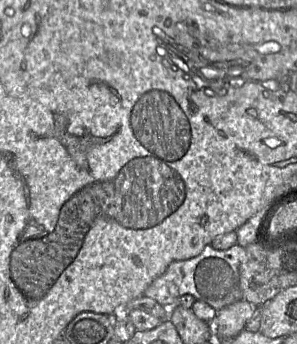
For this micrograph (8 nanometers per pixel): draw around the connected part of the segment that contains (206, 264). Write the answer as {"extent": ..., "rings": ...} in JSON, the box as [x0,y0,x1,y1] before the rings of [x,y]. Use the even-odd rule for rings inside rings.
{"extent":[144,200,273,311],"rings":[[[273,200],[266,205],[263,211],[258,212],[236,230],[237,243],[234,246],[227,250],[216,250],[210,244],[199,255],[191,259],[172,262],[165,272],[149,285],[144,295],[154,299],[165,308],[171,308],[178,304],[180,297],[190,294],[217,311],[242,300],[240,265],[245,256],[245,247],[263,236],[272,203]]]}

